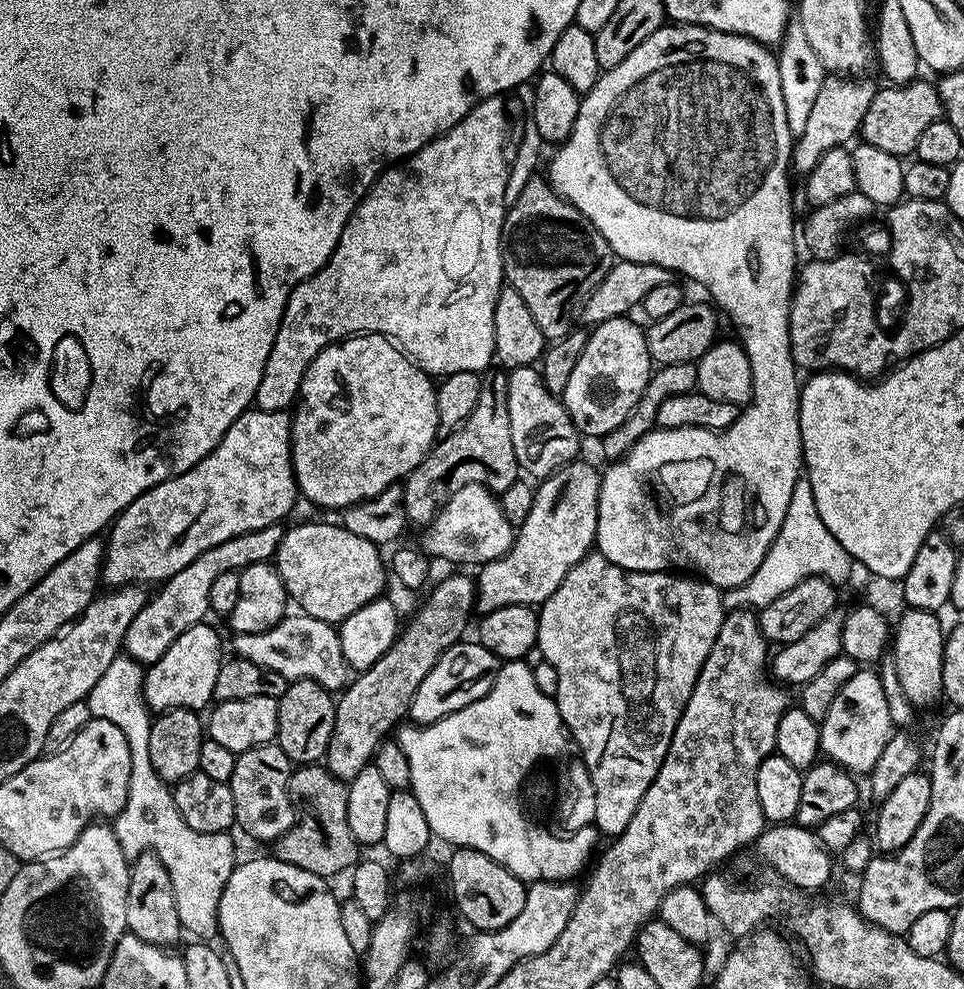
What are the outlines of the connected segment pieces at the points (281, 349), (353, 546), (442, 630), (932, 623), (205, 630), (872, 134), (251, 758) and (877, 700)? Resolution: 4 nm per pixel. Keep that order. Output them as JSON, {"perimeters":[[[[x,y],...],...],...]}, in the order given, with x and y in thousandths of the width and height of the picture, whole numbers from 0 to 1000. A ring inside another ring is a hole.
{"perimeters":[[[[522,96],[509,97],[496,103],[467,131],[452,138],[438,152],[434,152],[414,168],[404,169],[395,174],[394,179],[386,186],[385,192],[376,200],[376,204],[367,212],[367,216],[359,224],[355,233],[355,241],[351,241],[351,249],[346,257],[322,281],[314,283],[301,297],[297,305],[297,313],[290,323],[288,338],[284,342],[284,350],[280,350],[280,362],[276,362],[276,374],[272,374],[272,386],[268,386],[268,394],[263,405],[265,412],[272,417],[299,417],[306,410],[311,399],[311,387],[326,362],[338,350],[348,348],[350,344],[358,344],[361,340],[372,340],[387,336],[393,340],[401,340],[410,346],[422,359],[430,364],[433,370],[449,382],[460,382],[476,376],[497,376],[511,367],[512,354],[512,309],[517,305],[517,297],[524,290],[523,253],[521,250],[521,233],[523,232],[523,197],[529,167],[529,158],[523,155],[527,146],[527,137],[531,133],[531,125],[527,122],[527,109],[523,106]]],[[[352,529],[349,530],[307,530],[296,537],[293,548],[284,563],[284,573],[293,584],[295,595],[299,598],[299,606],[307,611],[312,620],[325,623],[334,629],[352,633],[356,627],[363,625],[367,617],[376,617],[386,607],[395,606],[398,589],[404,589],[405,582],[400,577],[400,566],[394,563],[395,555],[380,544],[371,544],[371,540],[363,540]]],[[[480,577],[470,578],[473,578],[470,582],[447,592],[448,600],[424,627],[422,624],[405,657],[400,657],[400,661],[396,661],[388,673],[372,680],[352,701],[346,722],[346,742],[342,746],[338,765],[340,780],[345,781],[352,789],[364,791],[387,771],[390,757],[416,731],[414,728],[423,724],[429,702],[434,702],[434,694],[438,694],[438,686],[450,677],[462,657],[478,650],[480,643],[477,642],[484,637],[485,626],[492,623],[494,587],[489,581],[480,582],[477,579]]],[[[939,614],[934,628],[928,628],[927,638],[923,643],[923,668],[930,675],[932,689],[936,692],[937,701],[950,718],[963,716],[966,712],[976,711],[979,699],[977,698],[977,665],[979,664],[980,632],[975,632],[975,623],[970,619]]],[[[216,629],[202,631],[178,650],[176,657],[172,657],[164,669],[152,672],[149,708],[155,717],[162,722],[175,720],[178,716],[215,717],[221,711],[222,689],[226,686],[229,670],[227,641]]],[[[957,79],[945,81],[943,85],[925,85],[910,88],[907,99],[898,111],[898,119],[894,119],[891,141],[902,148],[911,148],[911,152],[919,152],[919,156],[927,156],[935,160],[947,157],[952,148],[952,139],[956,131],[965,127],[965,123],[976,120],[977,106],[975,91]]],[[[283,750],[273,752],[267,756],[260,756],[246,763],[243,770],[243,783],[237,788],[239,803],[243,803],[243,823],[245,824],[244,836],[250,837],[257,845],[262,845],[266,849],[279,849],[285,851],[291,845],[296,845],[304,835],[307,834],[309,824],[308,814],[305,806],[299,799],[299,792],[303,786],[305,774],[297,766],[297,762],[290,757],[290,753]]],[[[890,677],[886,686],[869,698],[869,706],[861,710],[861,718],[850,729],[852,761],[885,783],[904,781],[927,739],[913,685],[908,678],[900,678],[905,677]]]]}

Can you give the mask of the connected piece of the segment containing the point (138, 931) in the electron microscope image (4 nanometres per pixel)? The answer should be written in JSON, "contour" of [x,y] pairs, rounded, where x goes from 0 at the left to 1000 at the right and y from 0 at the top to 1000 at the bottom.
{"contour":[[[148,861],[136,871],[131,900],[131,936],[136,945],[165,959],[177,960],[189,947],[185,915],[180,913],[180,892],[176,892],[176,884],[172,884],[172,876],[168,876],[164,863]]]}

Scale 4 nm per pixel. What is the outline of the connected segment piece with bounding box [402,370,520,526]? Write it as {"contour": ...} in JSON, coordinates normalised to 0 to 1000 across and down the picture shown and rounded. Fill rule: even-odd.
{"contour":[[[521,374],[510,375],[505,375],[499,383],[496,407],[492,411],[488,423],[474,434],[474,437],[455,444],[444,457],[443,463],[420,484],[417,491],[419,515],[428,531],[432,529],[436,530],[435,532],[442,532],[453,521],[456,514],[483,490],[500,489],[508,497],[518,499],[538,484],[539,472],[536,460],[533,459],[532,443],[529,440],[528,403],[525,402],[527,379]]]}

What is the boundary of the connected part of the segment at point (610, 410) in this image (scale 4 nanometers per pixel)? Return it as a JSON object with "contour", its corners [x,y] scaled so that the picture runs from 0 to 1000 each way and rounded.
{"contour":[[[638,320],[632,324],[623,324],[610,336],[608,354],[604,354],[604,362],[600,362],[600,370],[591,377],[591,386],[587,386],[584,398],[585,413],[591,419],[595,431],[601,435],[603,442],[621,443],[633,439],[637,431],[645,431],[649,419],[658,415],[658,406],[670,394],[670,386],[678,375],[678,365],[672,357],[672,341],[667,331],[656,325],[651,320]]]}

